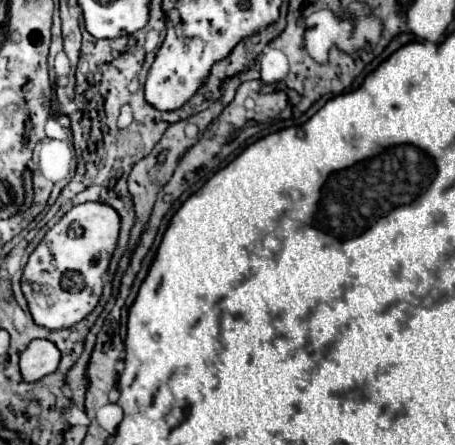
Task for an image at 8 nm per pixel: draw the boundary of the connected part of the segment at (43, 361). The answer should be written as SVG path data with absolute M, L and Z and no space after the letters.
M33 339L21 353L21 375L25 381L39 381L59 367L61 353L53 341Z

